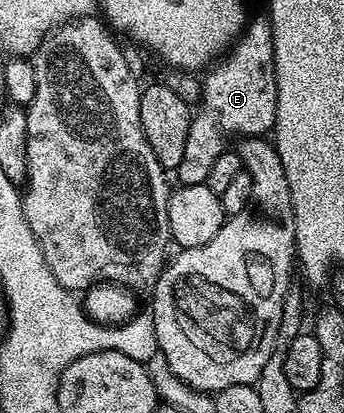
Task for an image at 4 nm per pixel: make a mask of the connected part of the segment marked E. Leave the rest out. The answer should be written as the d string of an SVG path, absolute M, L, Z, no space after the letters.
M266 17L249 18L244 30L240 32L240 38L203 75L199 103L192 116L190 133L186 137L186 150L174 172L175 178L180 178L179 182L183 185L198 185L206 181L210 165L214 165L217 157L226 150L227 143L224 142L228 135L224 131L237 131L237 136L240 137L264 137L275 128L278 89L274 69L272 22Z

